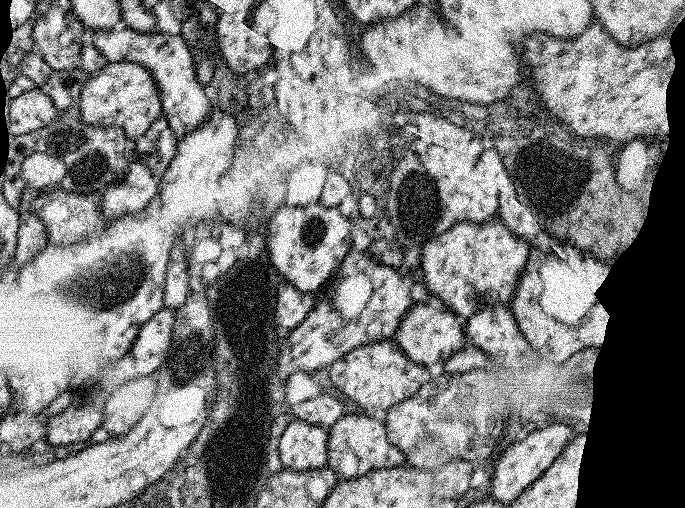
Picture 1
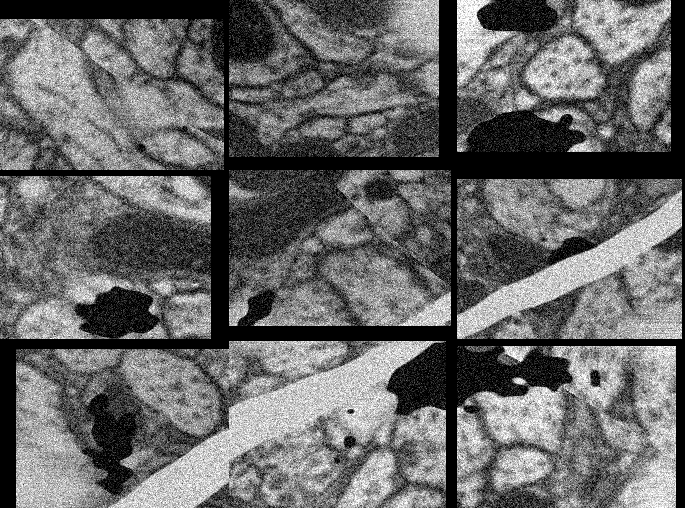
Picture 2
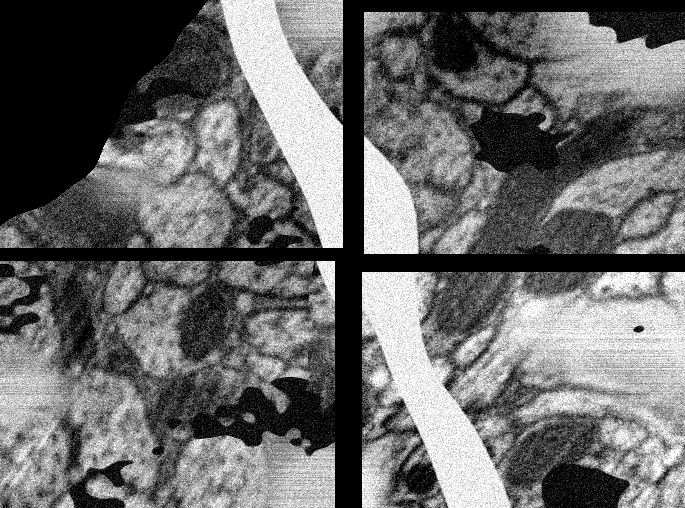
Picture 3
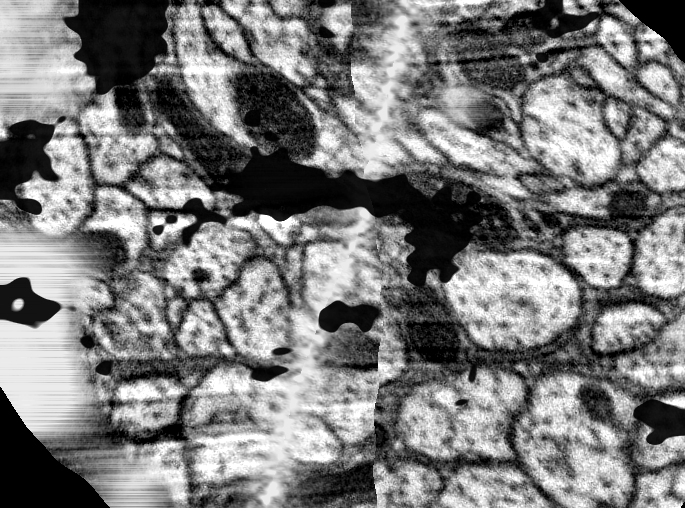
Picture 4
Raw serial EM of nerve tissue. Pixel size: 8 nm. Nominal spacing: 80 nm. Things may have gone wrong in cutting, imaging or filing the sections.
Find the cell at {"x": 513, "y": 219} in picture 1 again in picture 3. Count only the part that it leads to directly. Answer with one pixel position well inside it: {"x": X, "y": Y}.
{"x": 126, "y": 282}

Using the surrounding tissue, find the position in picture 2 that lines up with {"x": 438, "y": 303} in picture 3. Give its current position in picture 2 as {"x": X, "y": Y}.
{"x": 338, "y": 175}

